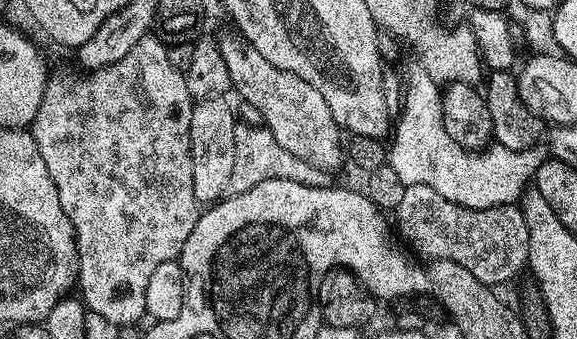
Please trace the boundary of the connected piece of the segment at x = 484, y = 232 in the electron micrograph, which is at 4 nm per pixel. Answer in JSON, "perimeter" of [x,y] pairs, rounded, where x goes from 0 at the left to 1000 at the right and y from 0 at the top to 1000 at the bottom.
{"perimeter":[[[705,546],[685,640],[685,676],[693,708],[724,761],[744,758],[745,773],[795,776],[795,788],[809,788],[820,802],[835,791],[834,764],[847,761],[851,746],[894,752],[905,746],[917,720],[913,646],[896,605],[818,617],[782,599],[782,587],[768,587],[768,575],[754,563],[754,552]]]}

